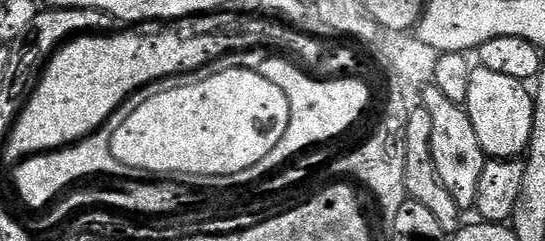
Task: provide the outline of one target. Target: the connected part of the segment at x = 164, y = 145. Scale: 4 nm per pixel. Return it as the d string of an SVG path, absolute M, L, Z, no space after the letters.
M254 67L227 68L224 72L217 73L216 76L207 76L204 80L203 77L196 79L193 86L181 86L177 90L157 94L153 98L149 98L149 102L145 102L145 106L137 106L137 110L133 110L133 114L129 114L129 118L125 118L125 122L121 122L121 126L113 134L111 159L115 161L116 165L125 168L140 168L146 172L158 172L160 174L183 172L184 177L239 178L242 177L245 170L249 170L249 166L257 166L257 162L261 162L261 158L265 158L265 154L269 154L269 150L273 150L273 146L277 146L277 142L281 142L288 126L289 98L285 98L285 94L281 94L281 90L277 90L277 86L273 86L273 82L269 82L269 78L261 78L261 74Z

